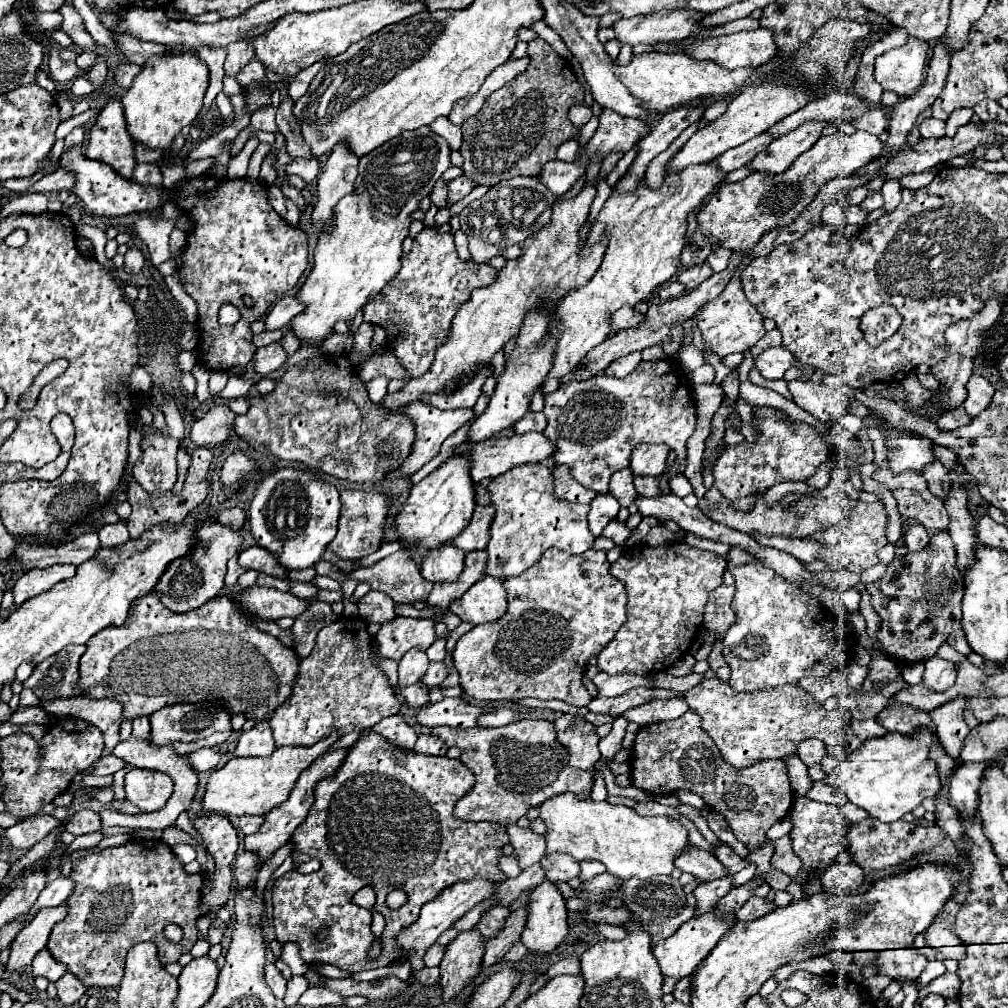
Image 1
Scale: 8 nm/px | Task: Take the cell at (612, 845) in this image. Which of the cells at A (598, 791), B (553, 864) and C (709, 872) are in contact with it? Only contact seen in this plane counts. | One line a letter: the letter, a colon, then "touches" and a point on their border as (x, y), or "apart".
A: touches (596, 801)
B: touches (565, 853)
C: touches (680, 855)

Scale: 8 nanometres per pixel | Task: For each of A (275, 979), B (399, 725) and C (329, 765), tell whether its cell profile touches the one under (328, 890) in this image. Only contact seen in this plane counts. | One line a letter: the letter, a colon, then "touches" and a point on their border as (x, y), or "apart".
A: apart
B: touches (390, 743)
C: touches (314, 793)

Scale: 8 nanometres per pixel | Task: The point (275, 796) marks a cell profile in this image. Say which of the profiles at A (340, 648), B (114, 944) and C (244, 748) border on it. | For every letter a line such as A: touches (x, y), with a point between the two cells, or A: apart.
A: touches (312, 743)
B: touches (218, 813)
C: touches (256, 756)

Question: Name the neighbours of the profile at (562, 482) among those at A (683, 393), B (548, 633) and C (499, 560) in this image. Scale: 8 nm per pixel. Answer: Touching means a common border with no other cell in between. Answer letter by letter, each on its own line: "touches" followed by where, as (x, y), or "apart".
A: touches (576, 479)
B: apart
C: touches (564, 497)

